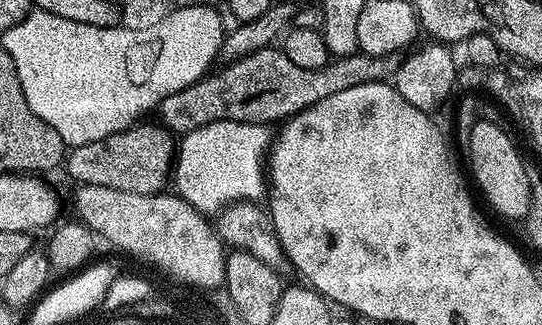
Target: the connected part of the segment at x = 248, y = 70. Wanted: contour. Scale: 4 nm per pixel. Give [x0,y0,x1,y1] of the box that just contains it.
[158,47,405,134]

